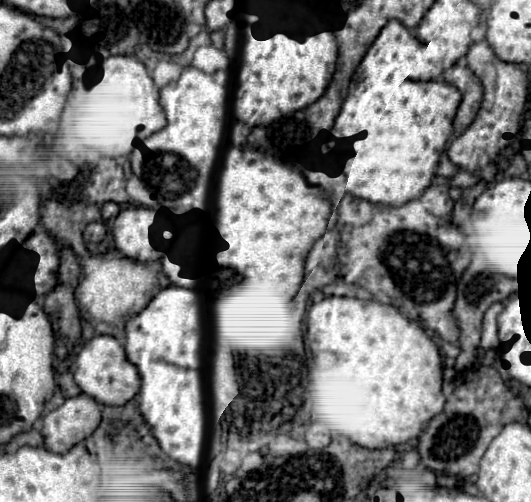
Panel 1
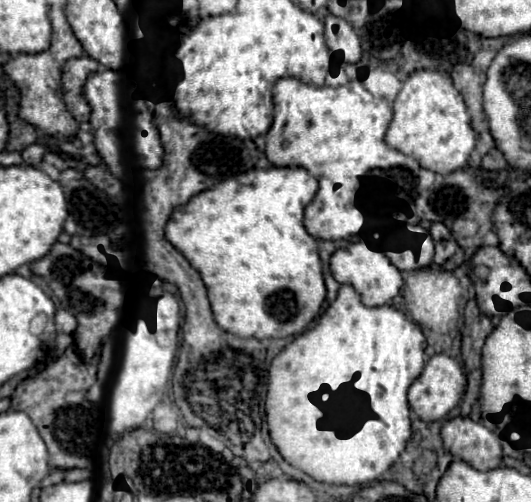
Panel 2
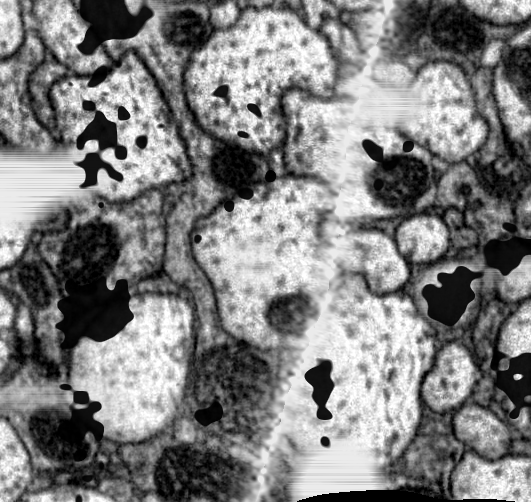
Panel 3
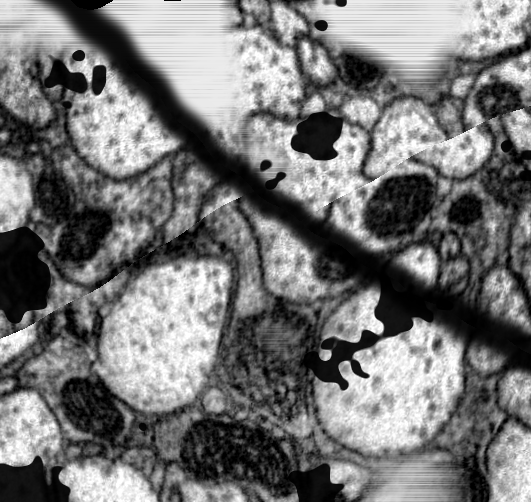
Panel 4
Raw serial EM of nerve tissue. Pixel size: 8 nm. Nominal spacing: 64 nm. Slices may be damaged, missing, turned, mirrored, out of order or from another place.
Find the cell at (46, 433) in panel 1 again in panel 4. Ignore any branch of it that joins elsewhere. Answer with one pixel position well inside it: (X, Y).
(523, 393)

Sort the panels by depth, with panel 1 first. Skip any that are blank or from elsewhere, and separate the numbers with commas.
1, 3, 4, 2

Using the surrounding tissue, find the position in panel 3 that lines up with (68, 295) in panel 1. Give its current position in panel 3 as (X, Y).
(487, 301)

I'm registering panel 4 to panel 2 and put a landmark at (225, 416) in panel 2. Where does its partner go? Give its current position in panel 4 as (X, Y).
(274, 395)

